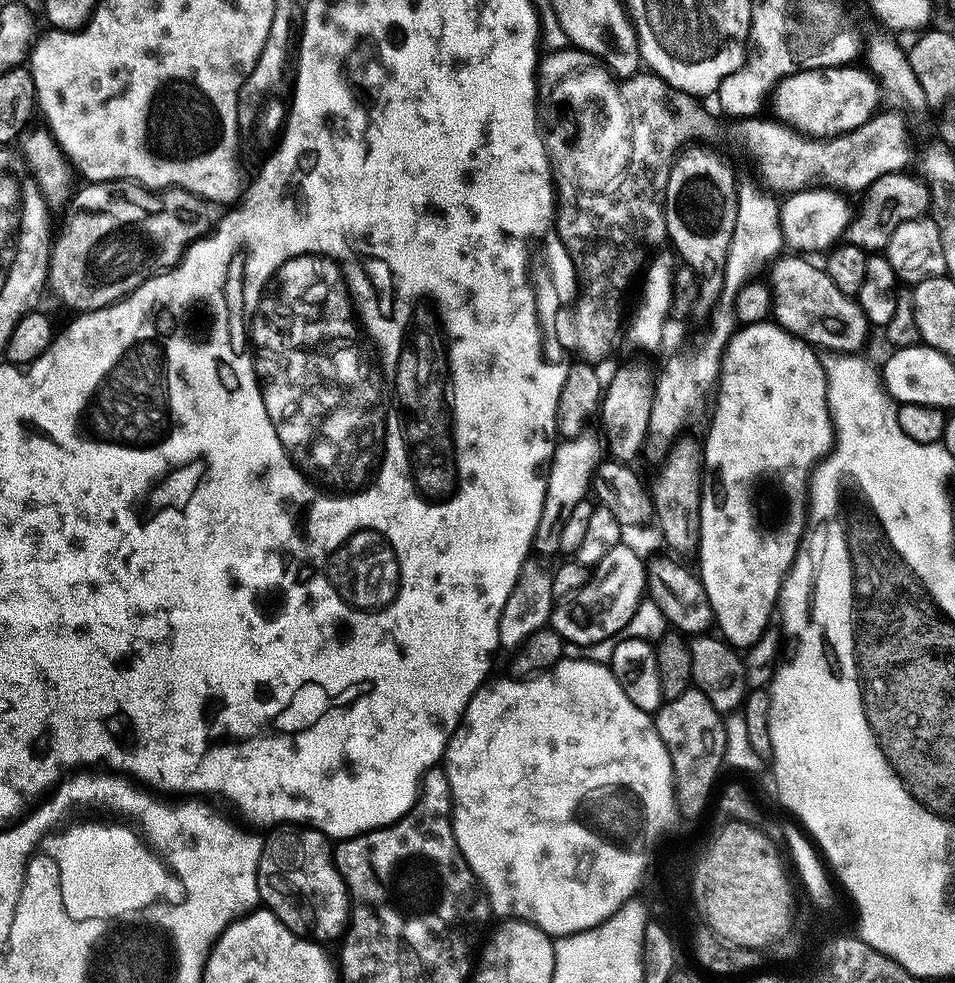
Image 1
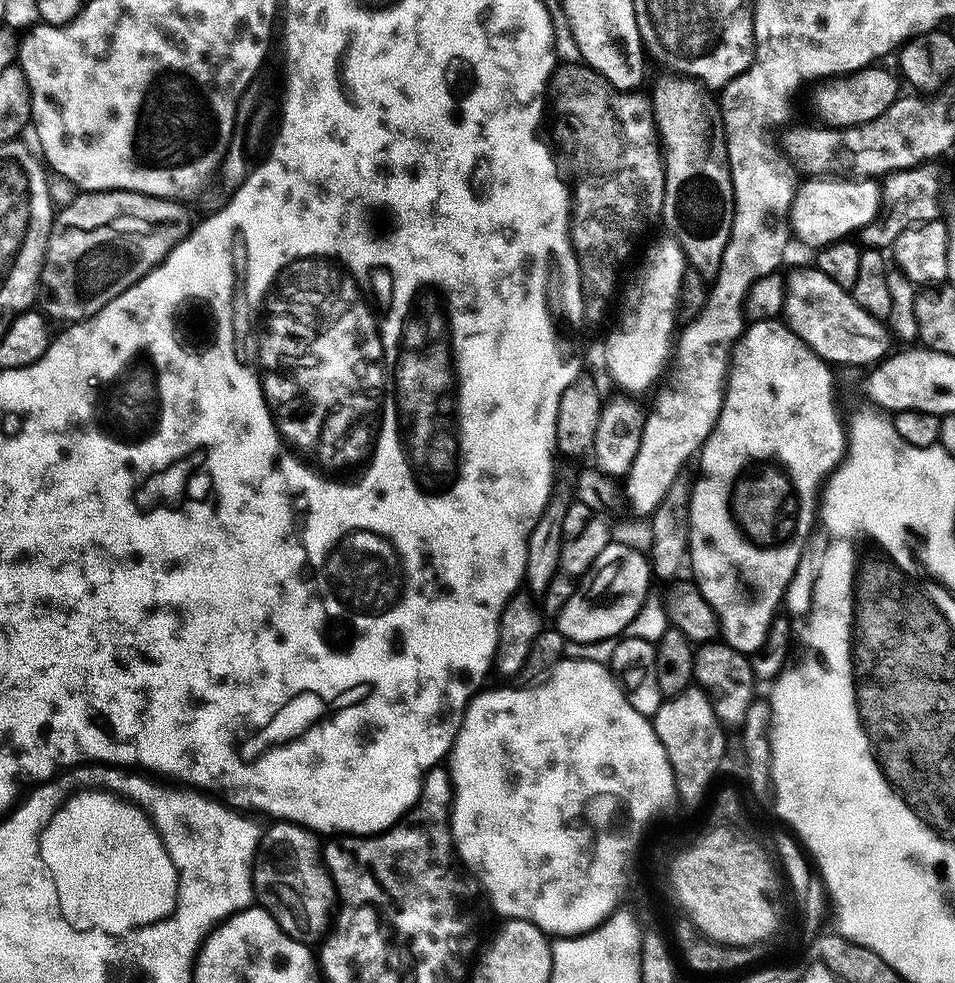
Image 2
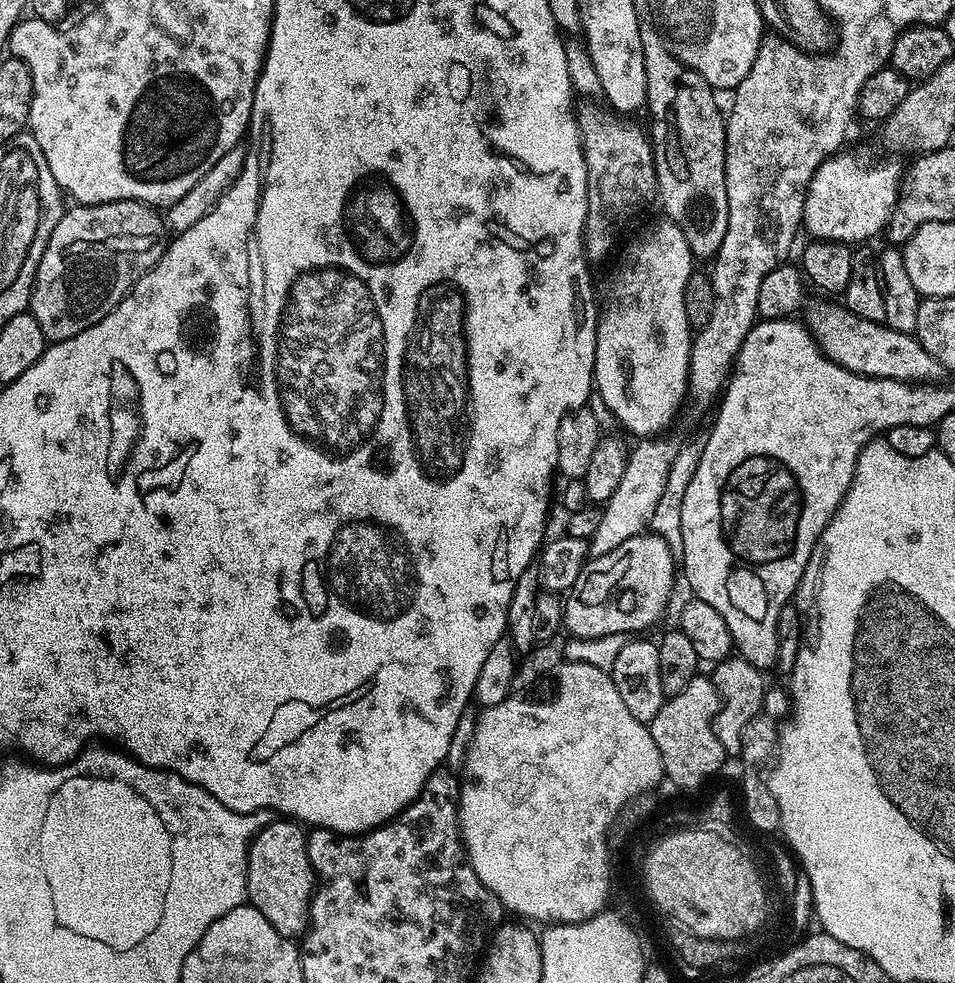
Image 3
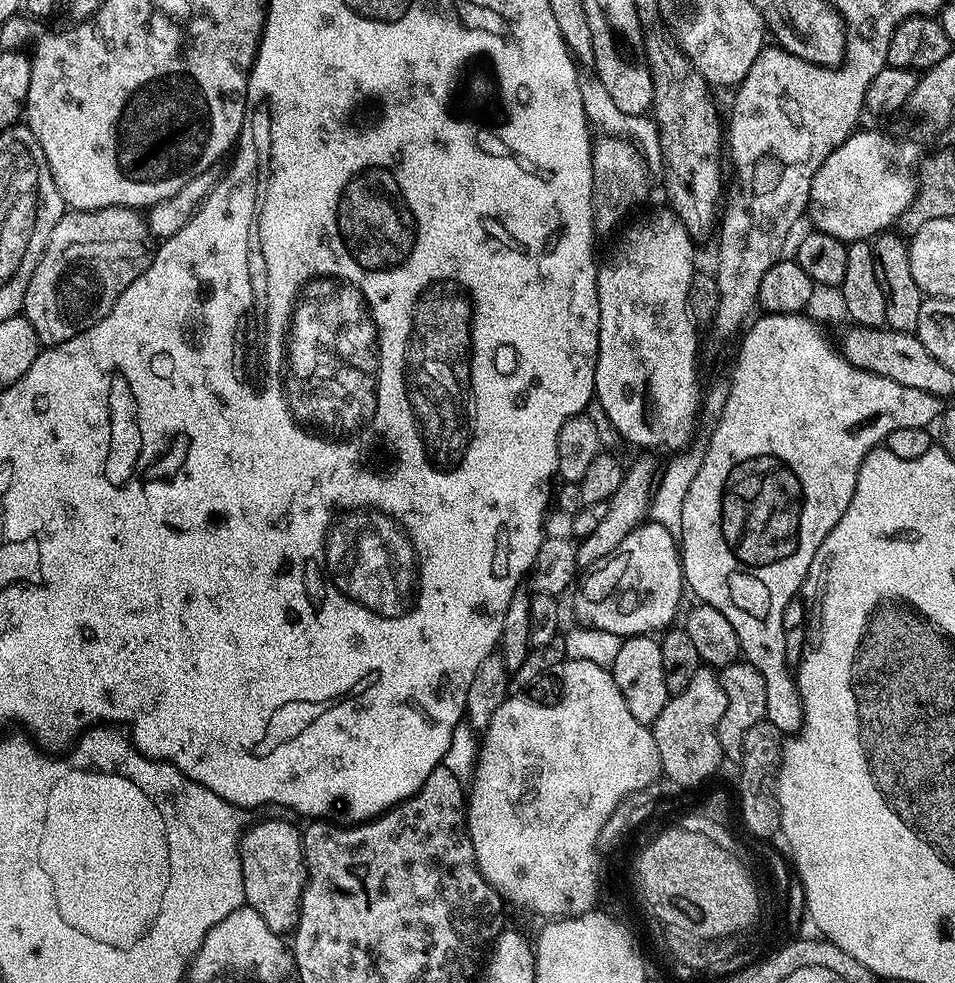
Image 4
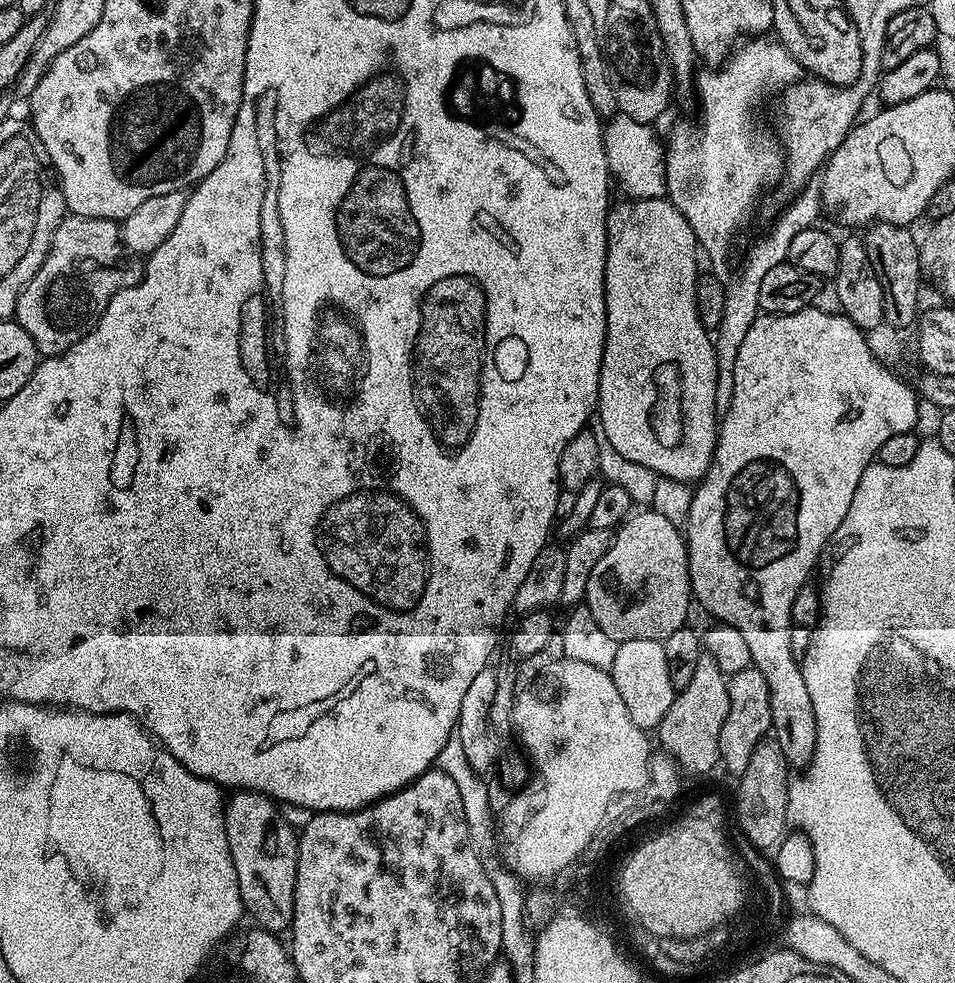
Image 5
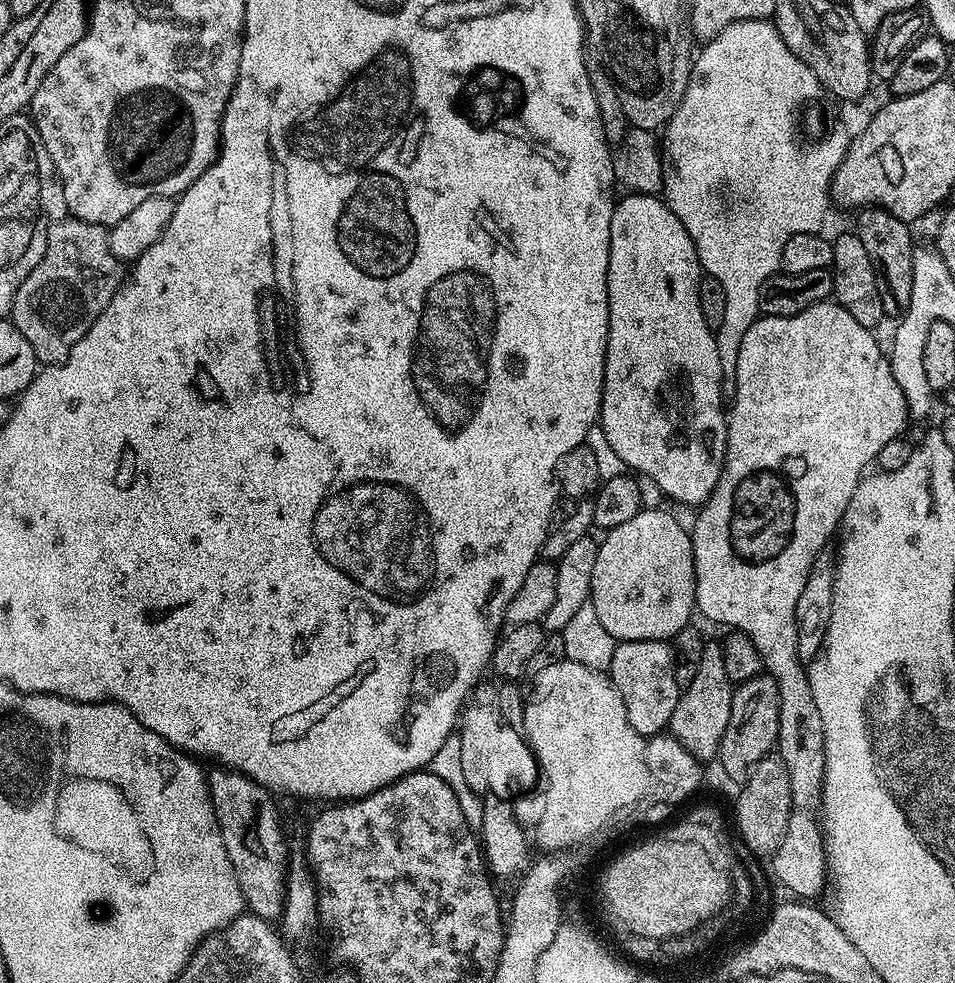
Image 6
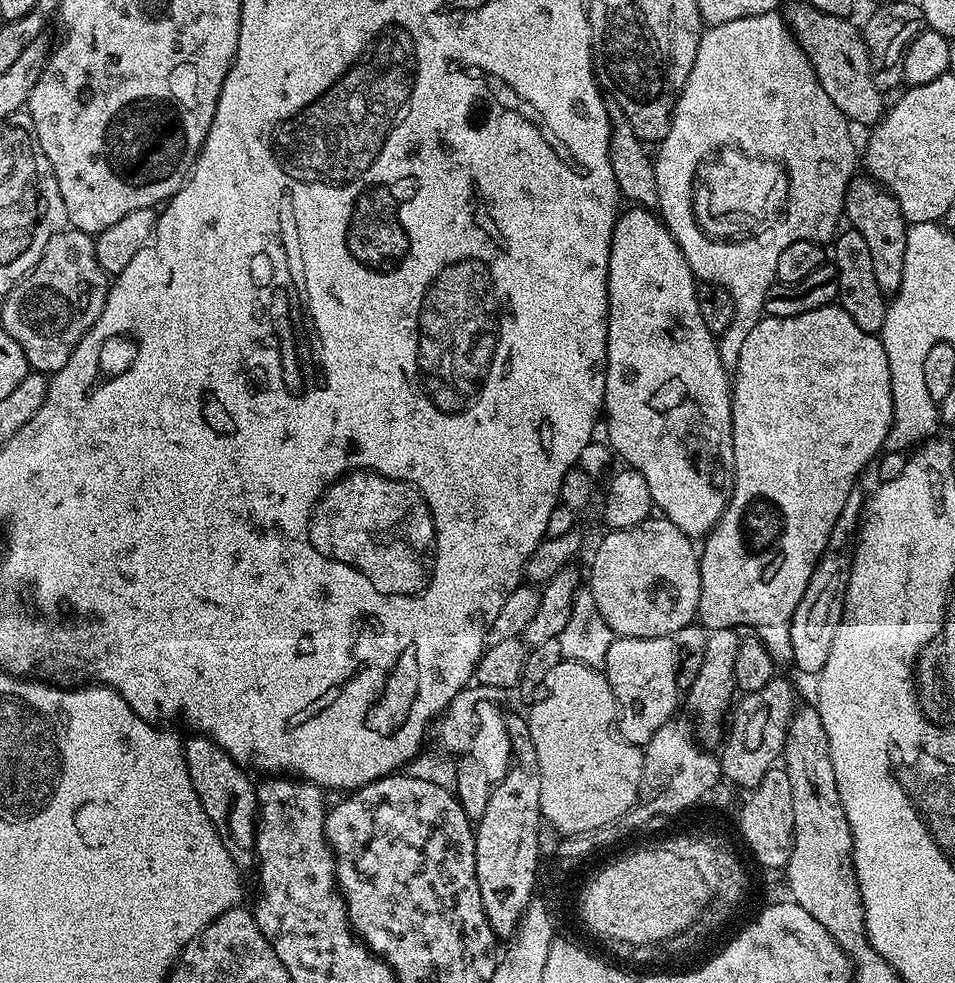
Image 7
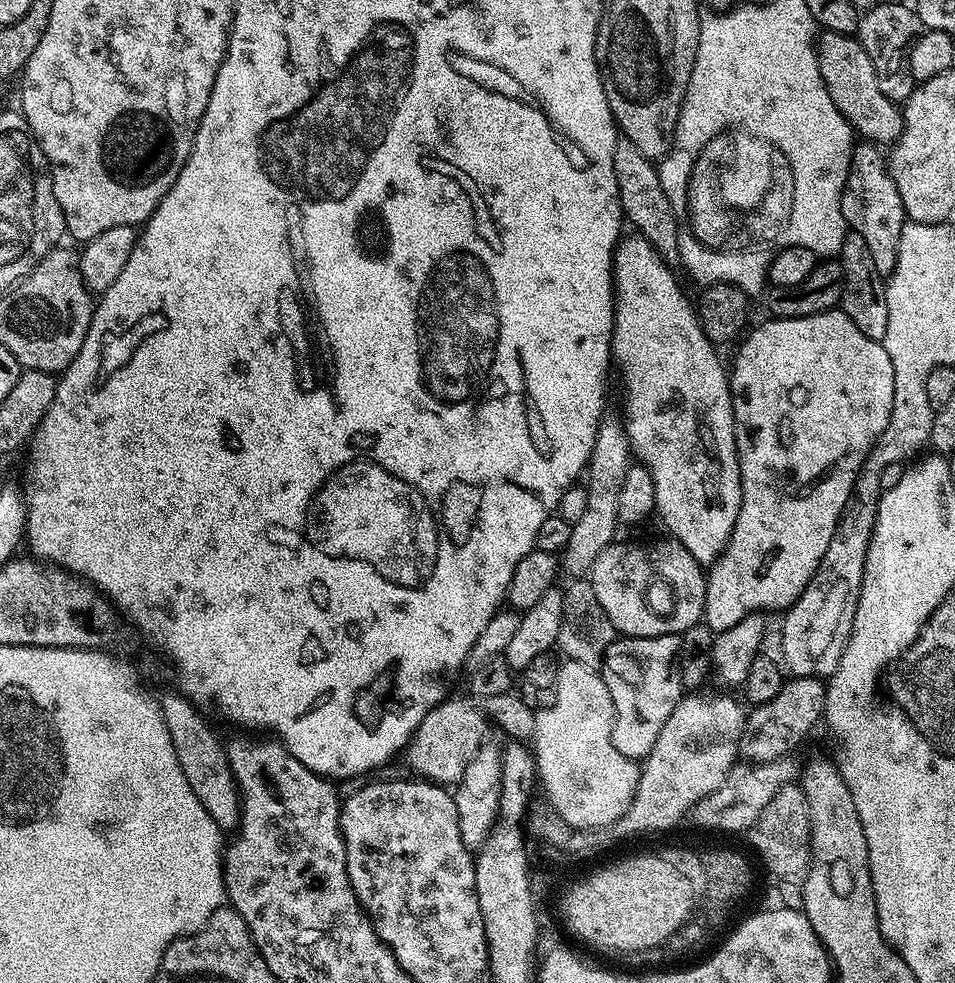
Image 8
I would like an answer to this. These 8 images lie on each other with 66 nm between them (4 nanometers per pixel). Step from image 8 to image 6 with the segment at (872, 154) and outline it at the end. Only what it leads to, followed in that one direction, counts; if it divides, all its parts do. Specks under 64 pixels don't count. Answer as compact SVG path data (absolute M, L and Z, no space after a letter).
M865 206L855 213L860 223L858 235L862 238L862 246L866 246L866 254L870 254L870 266L874 266L874 278L878 278L878 294L882 297L882 310L885 317L899 317L910 302L910 286L914 262L912 258L912 232L905 221L894 218L885 208Z

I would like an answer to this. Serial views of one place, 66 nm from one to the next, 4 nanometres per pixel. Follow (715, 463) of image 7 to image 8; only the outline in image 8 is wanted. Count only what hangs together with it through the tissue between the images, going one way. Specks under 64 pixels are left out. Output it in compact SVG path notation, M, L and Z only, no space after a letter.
M639 234L625 235L616 245L616 251L612 258L612 283L614 285L614 307L616 316L612 320L612 350L611 359L620 367L620 380L624 383L624 416L622 423L624 432L628 435L628 447L631 455L650 472L654 482L654 498L656 499L655 515L660 515L662 523L668 527L667 535L671 539L679 540L701 566L711 566L712 563L724 552L728 545L730 534L734 530L734 522L738 518L740 499L742 498L742 486L740 485L740 459L736 453L736 423L734 422L734 410L732 409L732 385L726 364L720 361L717 345L713 344L700 325L700 319L696 316L693 301L688 301L680 280L675 276L670 265L656 252L649 240Z

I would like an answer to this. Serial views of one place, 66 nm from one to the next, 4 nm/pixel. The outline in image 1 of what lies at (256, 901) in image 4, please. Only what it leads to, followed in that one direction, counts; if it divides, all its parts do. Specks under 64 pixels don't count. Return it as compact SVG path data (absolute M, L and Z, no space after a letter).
M284 826L269 832L272 833L266 836L264 849L258 858L256 881L260 904L267 911L273 912L294 935L303 936L305 940L325 942L324 940L335 941L343 937L350 919L350 897L348 888L345 887L344 880L341 879L340 872L332 861L333 849L330 847L329 837L310 827L297 830L292 826Z

